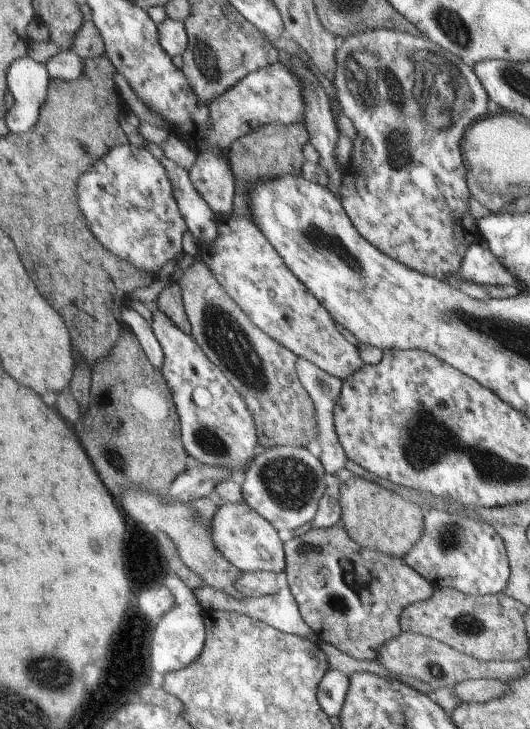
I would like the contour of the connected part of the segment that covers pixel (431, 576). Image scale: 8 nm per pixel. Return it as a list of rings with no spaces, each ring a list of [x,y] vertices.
[[[456,507],[448,512],[430,508],[426,518],[424,538],[403,558],[408,566],[413,566],[421,575],[424,575],[424,578],[428,579],[428,582],[431,582],[434,588],[450,587],[463,591],[467,595],[482,596],[504,592],[510,582],[510,556],[507,554],[503,538],[500,538],[499,533],[493,526],[482,520],[475,520],[464,509]]]

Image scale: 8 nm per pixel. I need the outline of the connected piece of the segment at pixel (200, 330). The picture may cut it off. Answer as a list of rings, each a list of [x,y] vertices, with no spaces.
[[[197,256],[194,264],[179,279],[193,324],[192,335],[243,394],[255,415],[263,448],[272,449],[278,445],[306,447],[316,440],[319,427],[314,403],[295,369],[298,356],[264,332],[242,310],[202,257]]]

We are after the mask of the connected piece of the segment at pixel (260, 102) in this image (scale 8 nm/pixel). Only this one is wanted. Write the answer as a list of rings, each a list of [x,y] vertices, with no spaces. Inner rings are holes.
[[[280,61],[243,78],[238,85],[212,102],[211,109],[213,124],[207,139],[207,148],[198,154],[198,162],[189,173],[196,188],[203,194],[212,210],[220,216],[227,217],[235,212],[238,193],[237,176],[230,164],[233,144],[262,125],[270,123],[291,125],[298,121],[302,123],[301,83],[293,76],[291,69]]]

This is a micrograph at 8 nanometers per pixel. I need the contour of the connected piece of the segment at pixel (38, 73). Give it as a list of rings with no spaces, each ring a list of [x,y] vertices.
[[[32,56],[16,60],[9,73],[14,106],[8,109],[6,122],[12,132],[28,132],[38,120],[42,106],[49,101],[53,76],[48,65]]]

